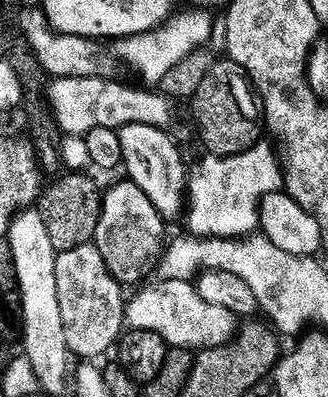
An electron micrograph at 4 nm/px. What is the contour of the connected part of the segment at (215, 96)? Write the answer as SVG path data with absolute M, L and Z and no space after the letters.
M230 60L216 61L201 88L193 99L195 105L195 116L199 120L199 128L203 132L203 142L208 146L207 150L212 155L219 155L221 157L231 157L234 154L245 153L249 149L253 149L261 139L264 137L265 122L261 117L261 102L257 97L256 91L253 89L253 83L247 77L246 70Z

